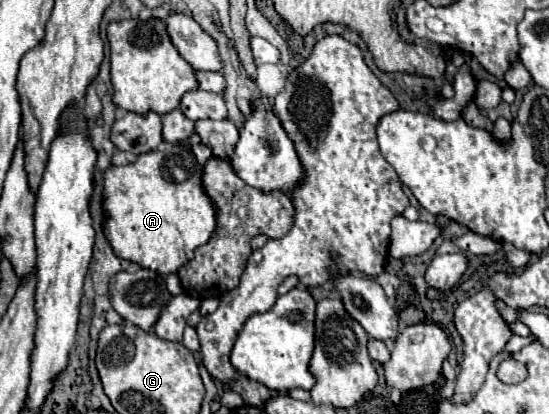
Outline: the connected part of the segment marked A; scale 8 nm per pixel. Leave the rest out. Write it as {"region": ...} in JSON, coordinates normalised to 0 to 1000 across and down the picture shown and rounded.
{"region":[[[337,343],[311,353],[304,367],[279,362],[271,372],[257,372],[246,391],[228,401],[202,401],[191,415],[188,502],[199,522],[191,536],[191,570],[217,623],[250,633],[253,643],[282,652],[290,662],[315,662],[352,623],[355,599],[370,594],[395,546],[395,507],[388,498],[388,483],[373,469],[366,440],[370,401],[384,377],[388,367],[377,353],[348,353]]]}

